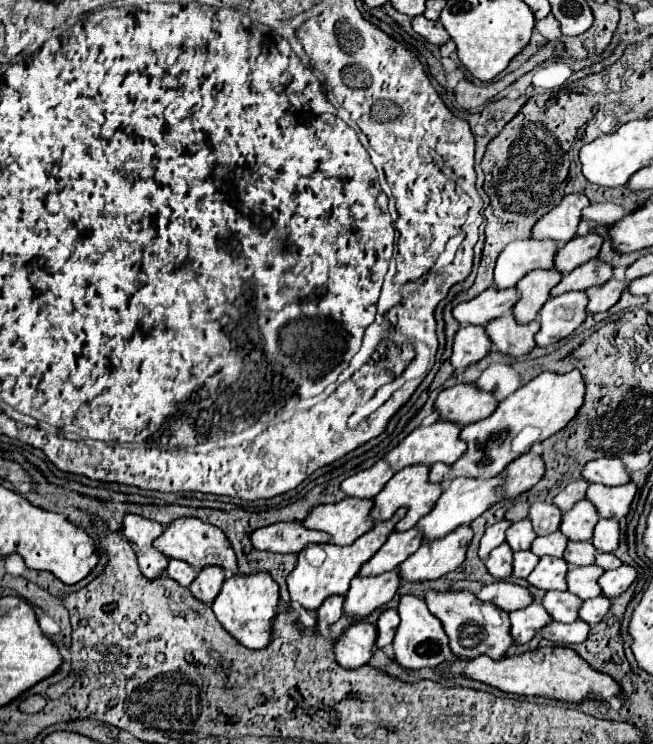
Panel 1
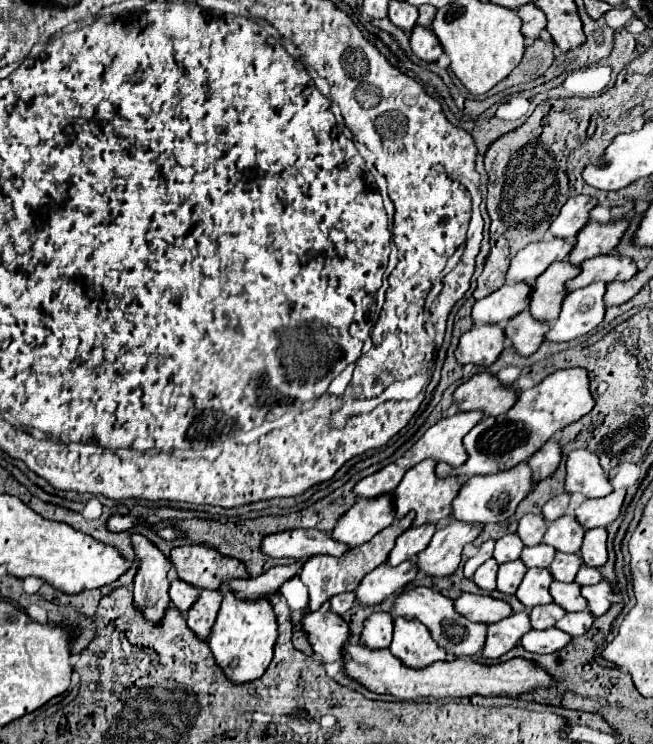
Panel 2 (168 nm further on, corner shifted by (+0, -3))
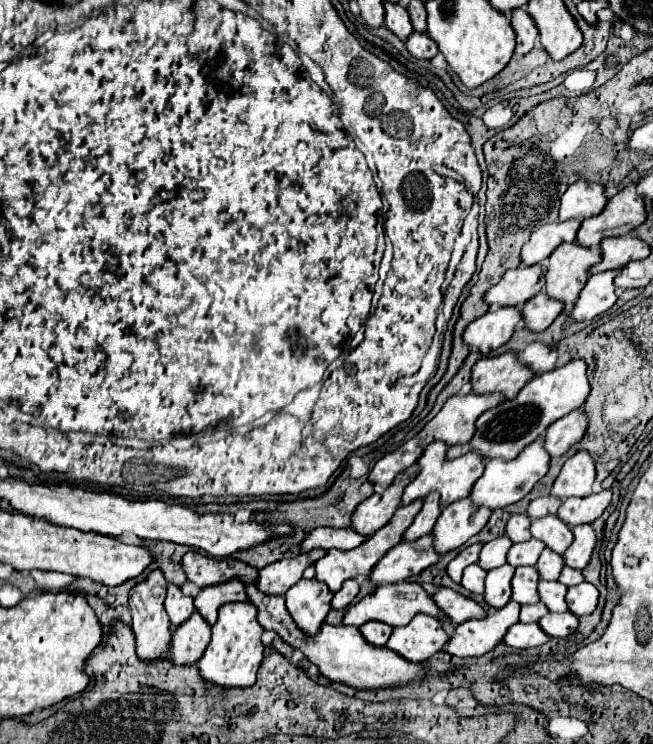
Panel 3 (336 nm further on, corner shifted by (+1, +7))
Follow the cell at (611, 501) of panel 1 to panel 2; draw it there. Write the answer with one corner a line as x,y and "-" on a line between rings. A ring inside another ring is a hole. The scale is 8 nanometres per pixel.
615,490
603,498
585,498
581,506
575,508
575,516
587,530
607,526
619,518
623,500
625,500
625,490

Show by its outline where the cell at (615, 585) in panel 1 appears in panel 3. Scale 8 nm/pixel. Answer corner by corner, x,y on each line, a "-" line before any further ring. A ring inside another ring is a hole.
582,582
578,586
568,588
566,602
568,602
568,610
572,614
576,614
578,618
588,616
588,614
594,612
594,608
598,604
598,590
592,584

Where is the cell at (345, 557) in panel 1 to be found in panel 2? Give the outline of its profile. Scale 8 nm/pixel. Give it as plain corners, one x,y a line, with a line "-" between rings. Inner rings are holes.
409,512
405,518
393,522
391,526
387,526
385,530
381,530
377,536
373,536
373,540
357,546
357,548
351,548
349,552
345,552
345,556
341,558
333,558
333,556
311,556
299,578
303,580
303,584
309,588
309,610
317,610
323,602
327,602
331,596
335,594
341,594
341,592
353,592
357,588
357,584
363,580
365,574
369,574
371,570
375,570
379,564
383,564
395,544
395,538
405,532
413,522
413,512

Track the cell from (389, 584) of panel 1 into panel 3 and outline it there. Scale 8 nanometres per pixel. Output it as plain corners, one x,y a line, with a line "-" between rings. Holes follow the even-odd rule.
422,536
414,542
400,542
386,556
372,568
370,580
374,584
388,584
388,582
402,582
410,576
420,574
428,566
436,564
440,554
434,550
434,536

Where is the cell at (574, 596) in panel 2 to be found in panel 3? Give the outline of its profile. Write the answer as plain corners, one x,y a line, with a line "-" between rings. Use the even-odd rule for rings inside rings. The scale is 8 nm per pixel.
538,582
538,594
540,594
540,602
544,602
544,606
548,606
550,612
566,612
568,604
564,600
566,594
566,586
560,582

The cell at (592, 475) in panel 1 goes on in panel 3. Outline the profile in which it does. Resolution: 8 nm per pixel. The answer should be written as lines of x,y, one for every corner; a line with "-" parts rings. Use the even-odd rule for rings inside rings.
576,452
572,458
568,458
552,486
552,496
564,500
564,498
584,498
592,494
592,484
596,480
594,462
588,452

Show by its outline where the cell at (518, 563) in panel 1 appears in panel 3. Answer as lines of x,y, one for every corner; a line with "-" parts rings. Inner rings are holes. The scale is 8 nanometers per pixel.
504,564
496,570
490,570
486,574
486,588
484,588
484,602
490,608
504,608
510,602
510,580
512,580
514,568
510,564

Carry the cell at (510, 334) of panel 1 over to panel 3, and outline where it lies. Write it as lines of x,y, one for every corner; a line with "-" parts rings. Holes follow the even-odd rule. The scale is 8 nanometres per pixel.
542,290
532,300
528,300
522,308
526,328
532,332
542,332
556,320
556,316
562,310
564,310
564,302
548,298
548,294
544,294
544,290

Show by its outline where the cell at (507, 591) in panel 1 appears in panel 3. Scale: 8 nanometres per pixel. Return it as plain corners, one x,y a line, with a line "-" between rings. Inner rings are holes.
438,588
436,594
432,594
432,600
436,602
436,606
444,612
446,620
450,624
462,624
466,620
472,620
472,618
484,618
486,610
476,604
474,600
450,590
450,588

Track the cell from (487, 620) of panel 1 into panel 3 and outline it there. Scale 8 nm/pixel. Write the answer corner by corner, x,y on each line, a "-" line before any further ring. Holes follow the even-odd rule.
400,582
400,584
380,584
376,586
376,590
372,590
368,596
364,596
358,604
350,606
344,614
342,624
346,626
356,626
360,628
364,622
384,622
390,624
392,628
396,626
406,626
416,614
430,614
440,618
440,610
436,608
436,604
432,602
432,598
424,592
424,588
416,582

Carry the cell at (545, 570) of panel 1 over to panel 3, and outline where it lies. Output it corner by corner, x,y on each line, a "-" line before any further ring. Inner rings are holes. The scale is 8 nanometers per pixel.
520,566
512,578
512,600
518,604
536,604
538,598
538,572
532,566

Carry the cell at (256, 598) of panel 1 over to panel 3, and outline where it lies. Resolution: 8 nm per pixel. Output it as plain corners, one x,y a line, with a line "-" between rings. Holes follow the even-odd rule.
234,602
234,604
224,604
218,612
218,622
212,626
212,642
208,644
208,650
198,662
198,672
200,678
210,684
218,684
222,688
246,688
256,682
256,672
262,664
262,654
264,654
264,644
260,642
264,628
256,620
256,606
252,602

